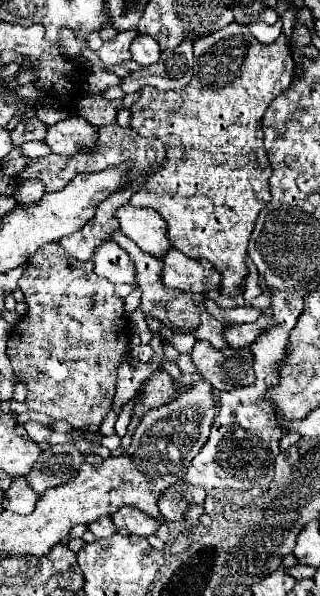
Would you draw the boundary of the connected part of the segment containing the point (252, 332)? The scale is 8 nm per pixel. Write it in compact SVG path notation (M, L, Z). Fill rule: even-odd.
M261 315L253 323L245 325L229 325L223 331L223 339L229 347L249 347L265 329L273 327L273 319L269 315Z

